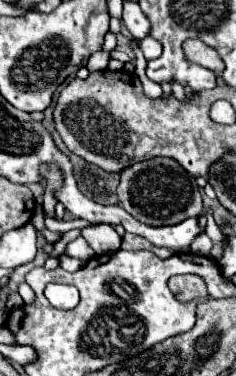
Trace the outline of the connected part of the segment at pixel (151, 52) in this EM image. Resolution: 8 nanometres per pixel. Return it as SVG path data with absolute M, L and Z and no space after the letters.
M147 37L147 41L141 39L141 41L139 41L139 47L143 49L145 59L156 59L160 57L163 50L163 45L159 45L157 41L153 41L153 37Z

